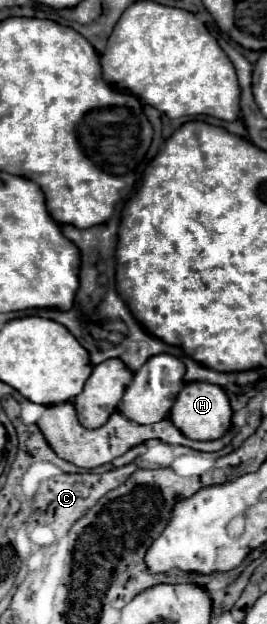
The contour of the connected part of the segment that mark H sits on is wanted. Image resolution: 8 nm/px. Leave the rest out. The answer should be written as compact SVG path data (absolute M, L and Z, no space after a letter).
M189 382L183 386L173 404L171 422L191 440L217 440L231 428L231 414L233 410L229 406L229 398L221 386L207 382Z

